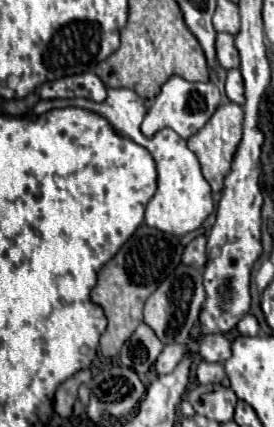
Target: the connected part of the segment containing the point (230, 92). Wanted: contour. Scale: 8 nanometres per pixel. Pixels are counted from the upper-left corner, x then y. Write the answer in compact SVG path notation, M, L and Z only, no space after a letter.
M237 68L227 72L225 94L227 94L227 98L229 98L231 102L235 102L235 104L239 104L239 106L245 102L245 98L243 98L243 78L241 78L241 74L239 74Z

